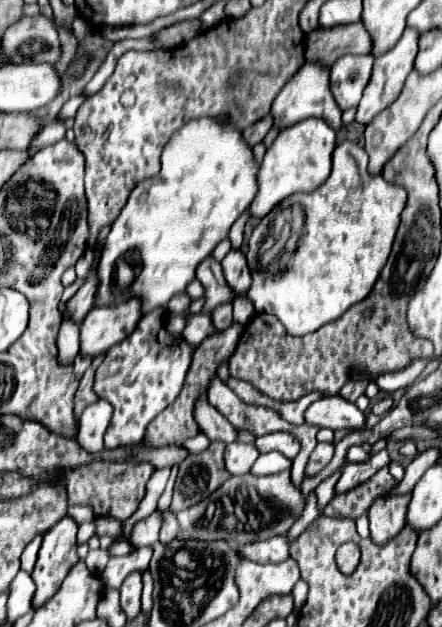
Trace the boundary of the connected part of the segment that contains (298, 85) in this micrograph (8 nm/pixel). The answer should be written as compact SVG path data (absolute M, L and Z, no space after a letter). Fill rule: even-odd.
M304 64L302 70L298 70L298 74L290 80L290 84L286 84L282 88L282 92L276 96L274 104L272 104L272 116L274 116L274 126L276 128L288 128L294 122L300 122L304 118L310 116L320 116L326 118L330 122L332 128L340 128L342 122L338 118L338 106L332 102L332 92L330 92L330 84L328 84L328 68L320 66L320 64Z

